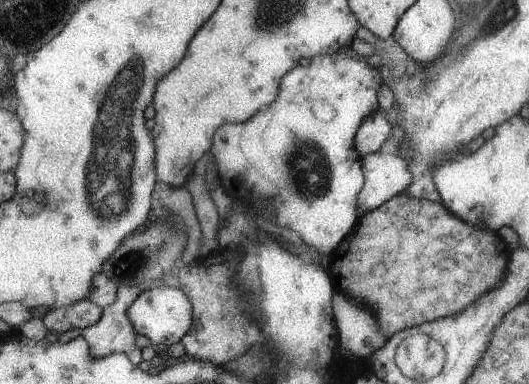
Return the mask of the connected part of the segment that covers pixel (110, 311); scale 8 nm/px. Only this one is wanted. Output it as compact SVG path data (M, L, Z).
M119 285L116 290L114 303L102 308L100 319L94 325L89 325L82 329L69 329L59 334L57 341L66 343L71 339L82 337L84 341L88 342L90 357L98 357L100 359L100 357L108 357L108 355L113 353L124 353L124 355L128 356L131 365L140 365L140 348L135 345L136 331L132 327L131 321L128 320L127 309L144 290L138 285Z

